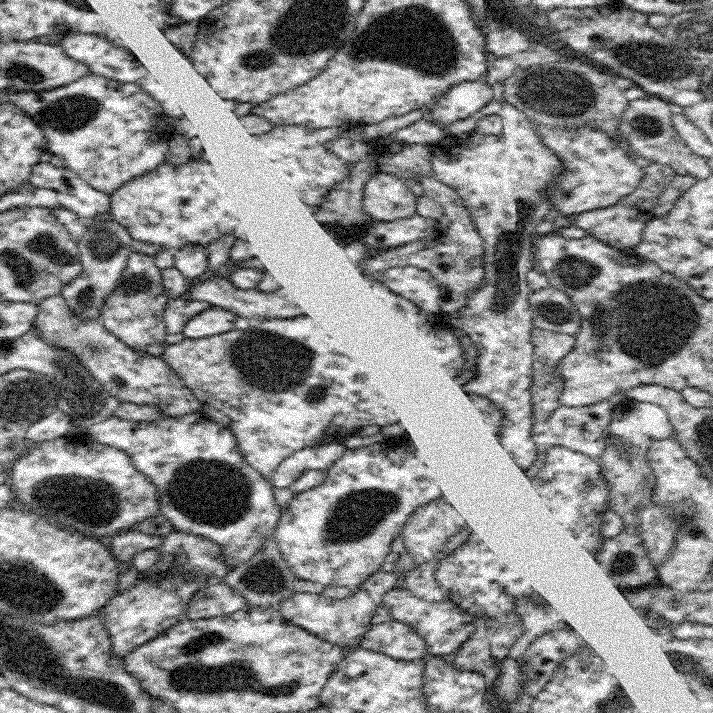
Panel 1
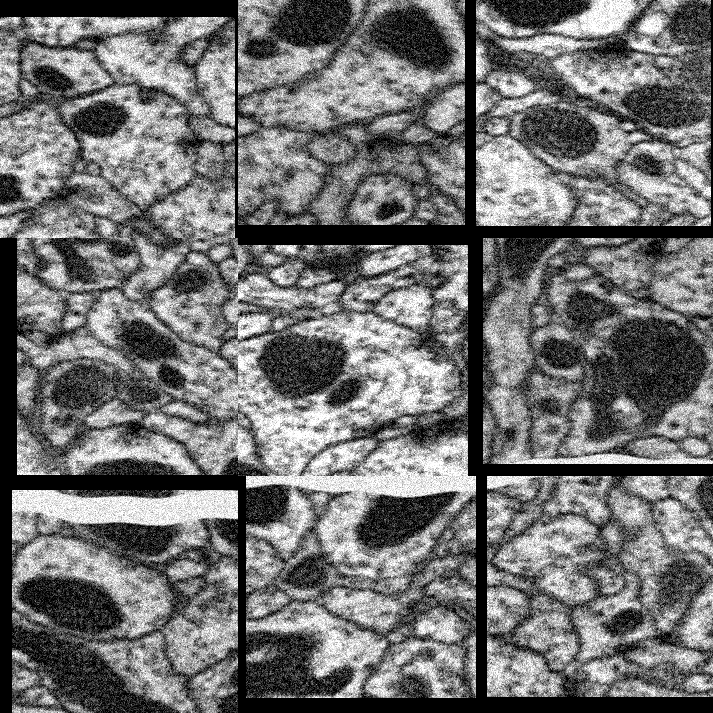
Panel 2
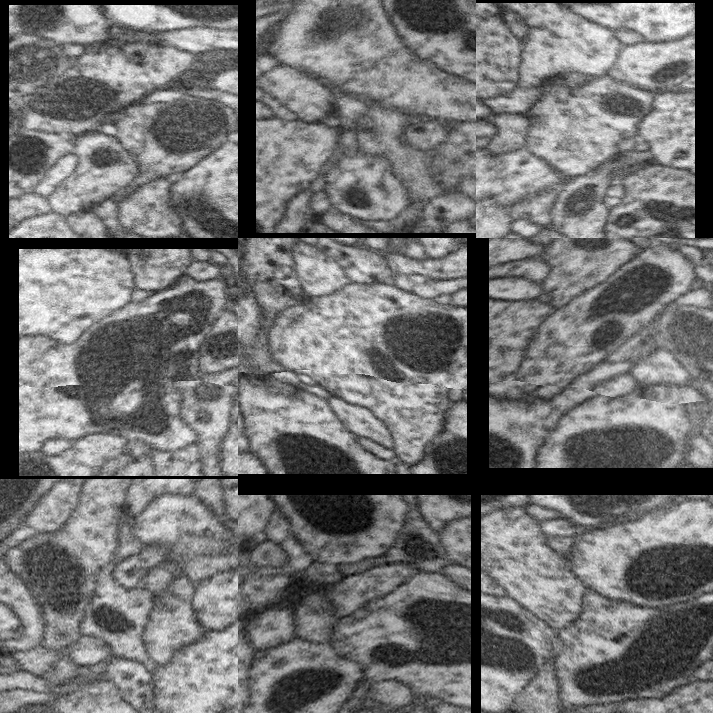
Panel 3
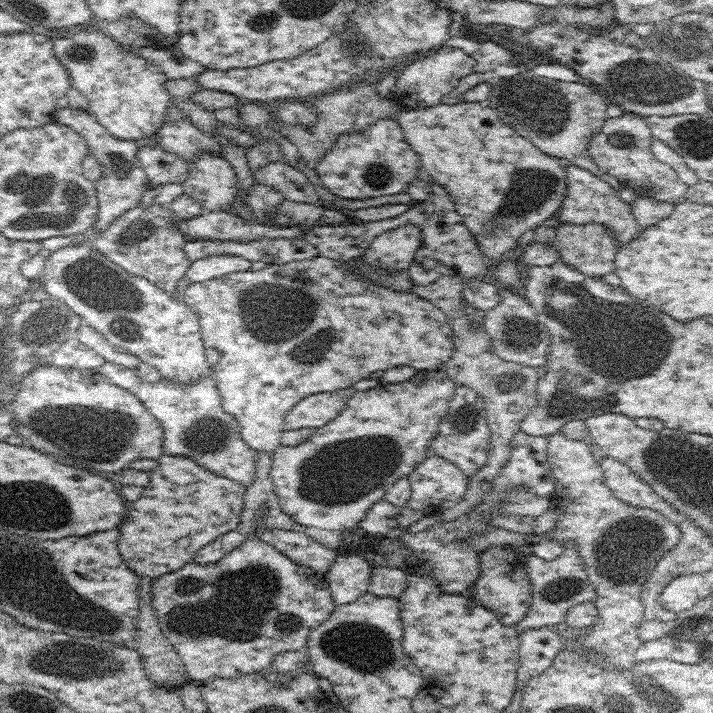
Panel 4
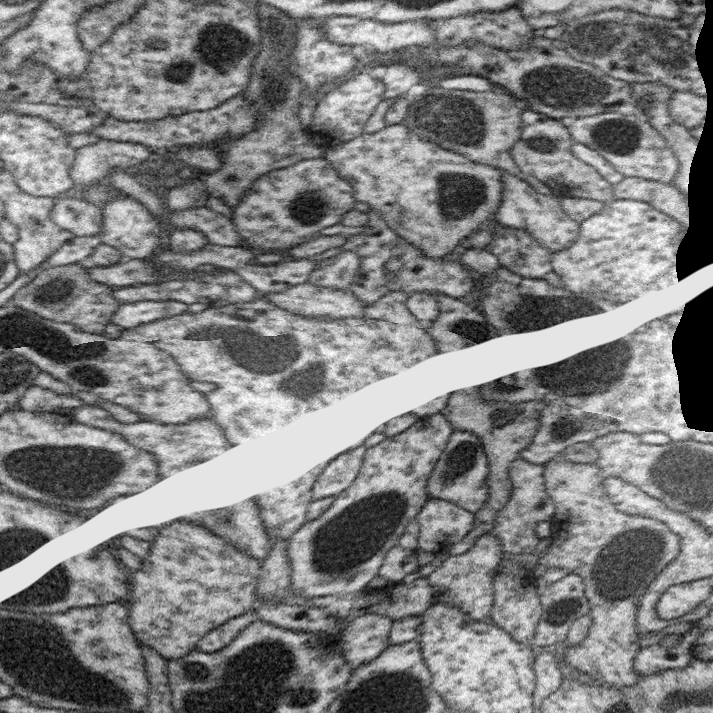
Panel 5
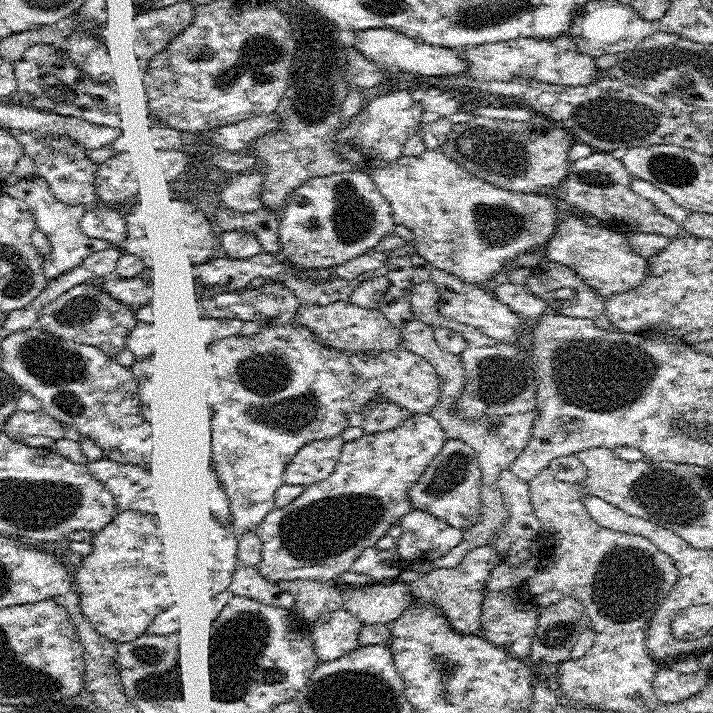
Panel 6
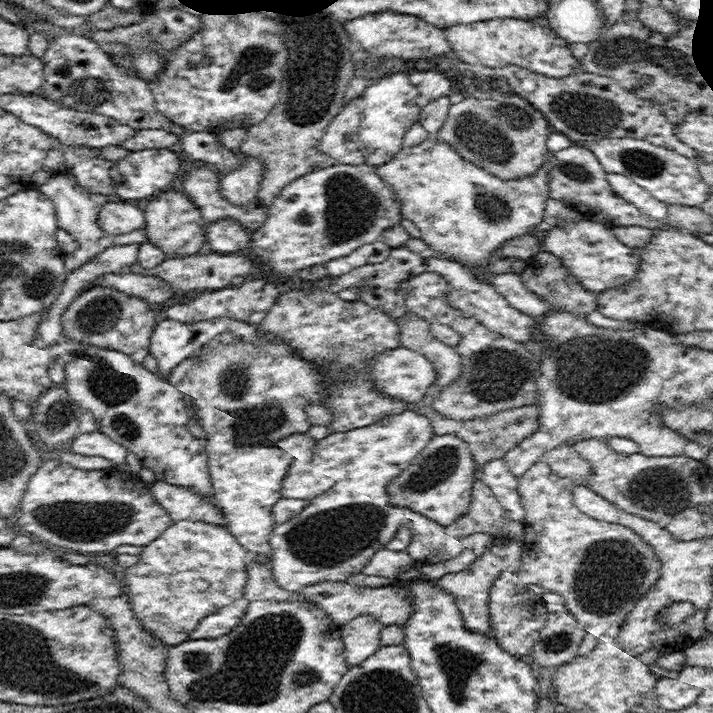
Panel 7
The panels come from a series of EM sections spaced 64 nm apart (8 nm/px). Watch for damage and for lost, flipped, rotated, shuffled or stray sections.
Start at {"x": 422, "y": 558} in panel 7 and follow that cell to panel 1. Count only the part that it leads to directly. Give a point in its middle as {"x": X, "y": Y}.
{"x": 427, "y": 531}

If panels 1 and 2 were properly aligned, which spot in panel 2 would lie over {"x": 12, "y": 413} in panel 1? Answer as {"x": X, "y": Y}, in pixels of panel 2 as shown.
{"x": 64, "y": 403}

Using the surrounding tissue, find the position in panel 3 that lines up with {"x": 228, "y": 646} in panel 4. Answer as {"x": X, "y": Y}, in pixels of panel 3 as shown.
{"x": 459, "y": 672}

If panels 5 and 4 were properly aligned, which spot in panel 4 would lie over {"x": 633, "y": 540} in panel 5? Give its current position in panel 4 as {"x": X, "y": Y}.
{"x": 633, "y": 525}

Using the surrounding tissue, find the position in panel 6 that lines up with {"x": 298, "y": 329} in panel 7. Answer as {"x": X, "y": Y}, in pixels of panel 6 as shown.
{"x": 322, "y": 331}

